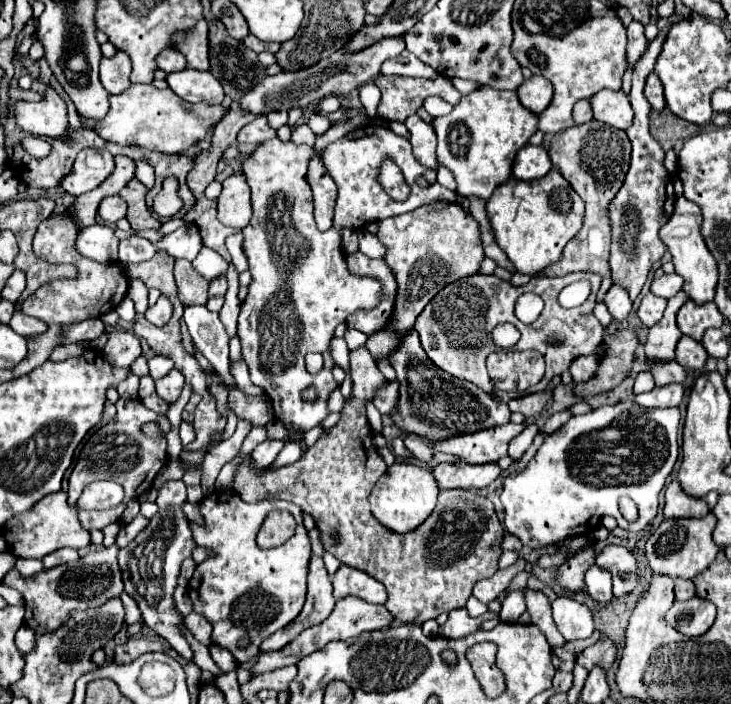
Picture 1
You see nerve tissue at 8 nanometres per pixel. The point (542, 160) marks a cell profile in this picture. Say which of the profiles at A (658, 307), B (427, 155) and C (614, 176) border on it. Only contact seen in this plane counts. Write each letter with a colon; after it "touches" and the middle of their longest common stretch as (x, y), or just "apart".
A: apart
B: apart
C: touches (550, 159)

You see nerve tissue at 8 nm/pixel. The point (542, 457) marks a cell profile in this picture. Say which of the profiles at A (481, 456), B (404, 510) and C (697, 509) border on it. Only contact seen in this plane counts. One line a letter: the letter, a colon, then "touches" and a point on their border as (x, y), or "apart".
A: apart
B: apart
C: touches (666, 484)

